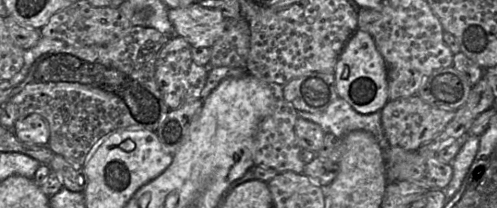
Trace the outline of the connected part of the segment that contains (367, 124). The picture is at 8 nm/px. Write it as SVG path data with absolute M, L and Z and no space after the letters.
M340 97L322 112L298 111L297 116L318 124L325 133L331 133L340 139L354 130L370 132L382 148L383 155L389 146L381 124L381 111L370 114L358 113Z

